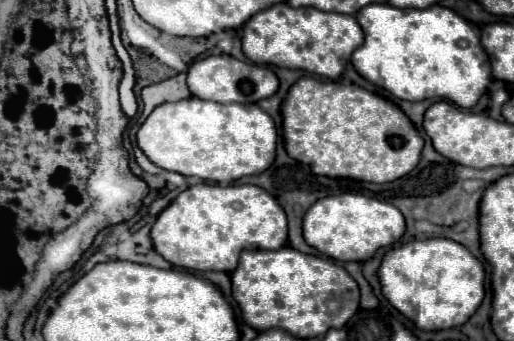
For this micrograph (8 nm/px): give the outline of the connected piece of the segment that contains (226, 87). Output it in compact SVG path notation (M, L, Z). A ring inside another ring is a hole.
M219 54L219 56L207 56L201 60L195 60L189 66L187 74L187 86L193 96L201 100L213 100L213 102L259 102L263 98L269 98L277 92L279 80L273 74L273 70L265 66L257 66L251 62L241 62L229 54Z

